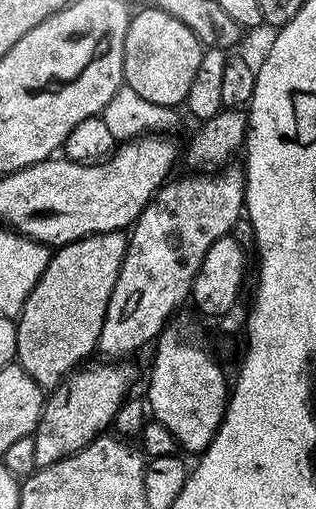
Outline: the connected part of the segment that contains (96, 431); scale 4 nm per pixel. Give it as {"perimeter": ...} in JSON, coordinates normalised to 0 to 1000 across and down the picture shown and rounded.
{"perimeter":[[[411,711],[323,713],[282,713],[244,723],[199,754],[149,772],[108,851],[108,908],[117,919],[142,919],[228,896],[358,839],[373,806],[415,772],[430,727],[405,715]]]}

